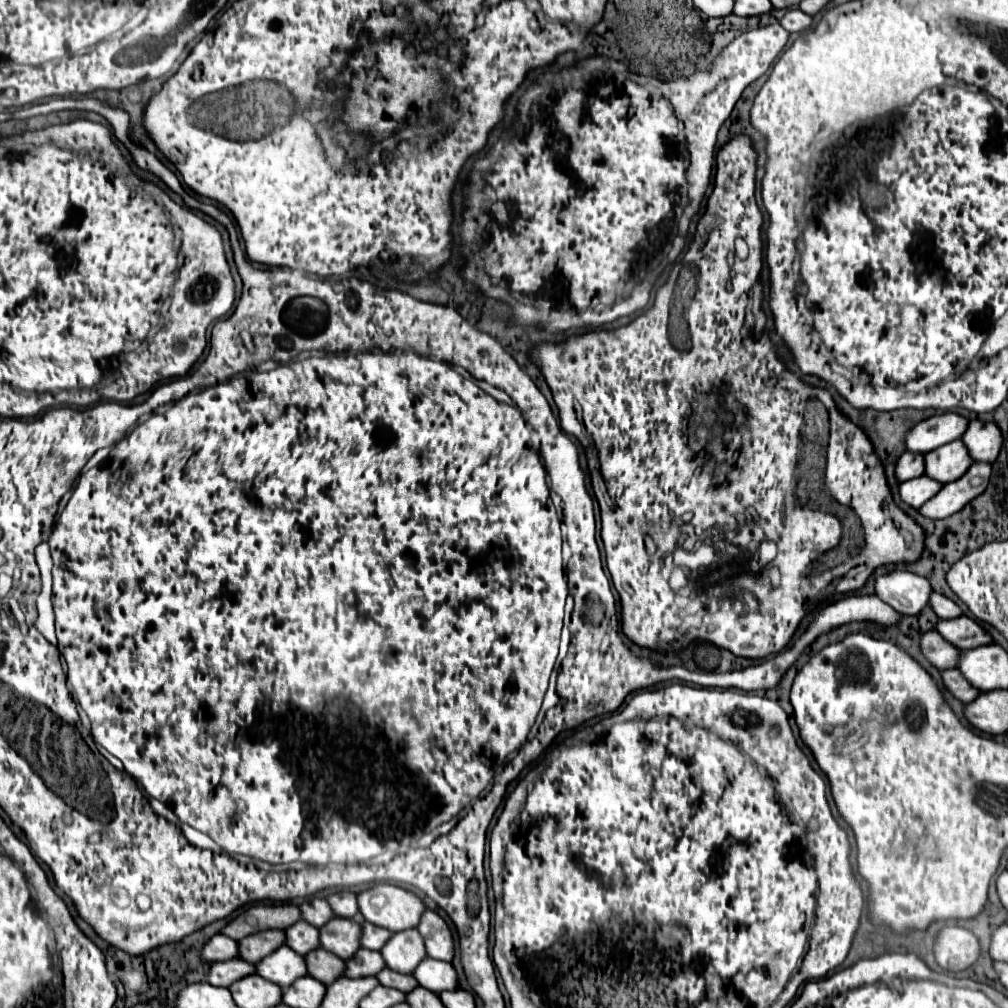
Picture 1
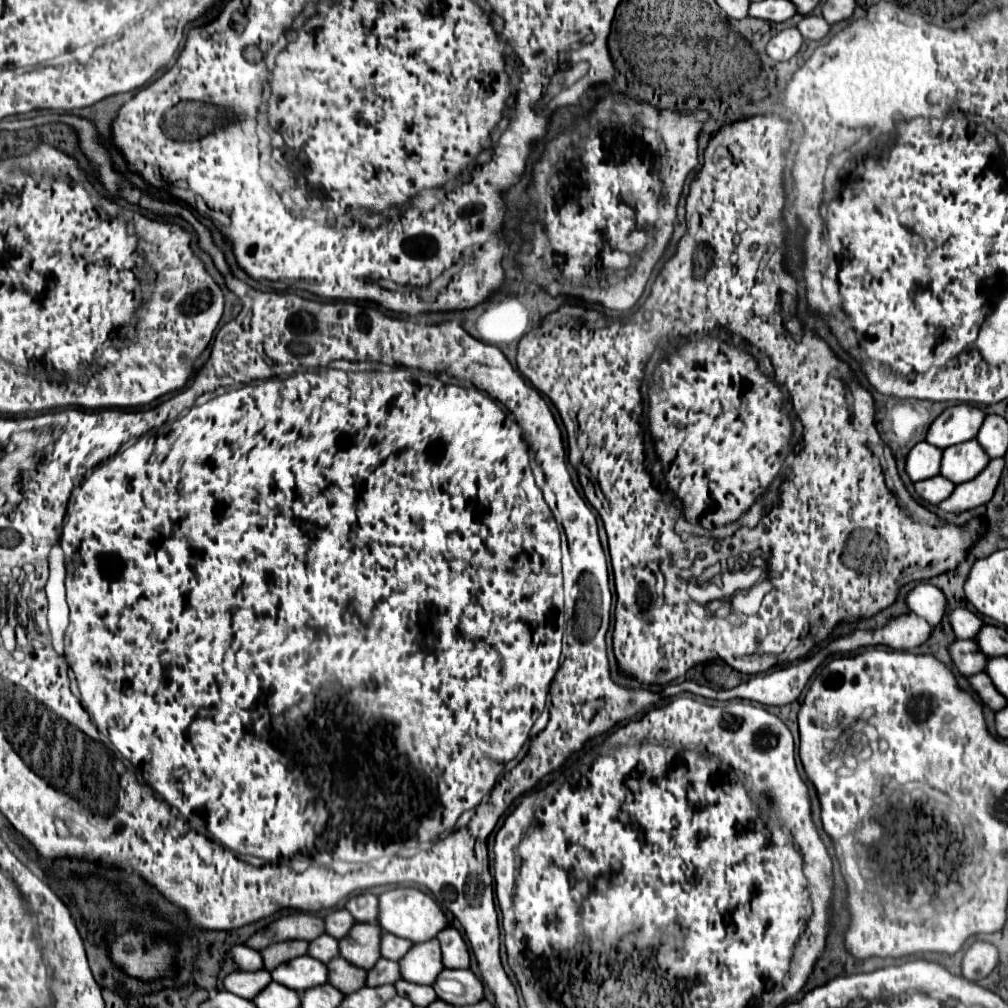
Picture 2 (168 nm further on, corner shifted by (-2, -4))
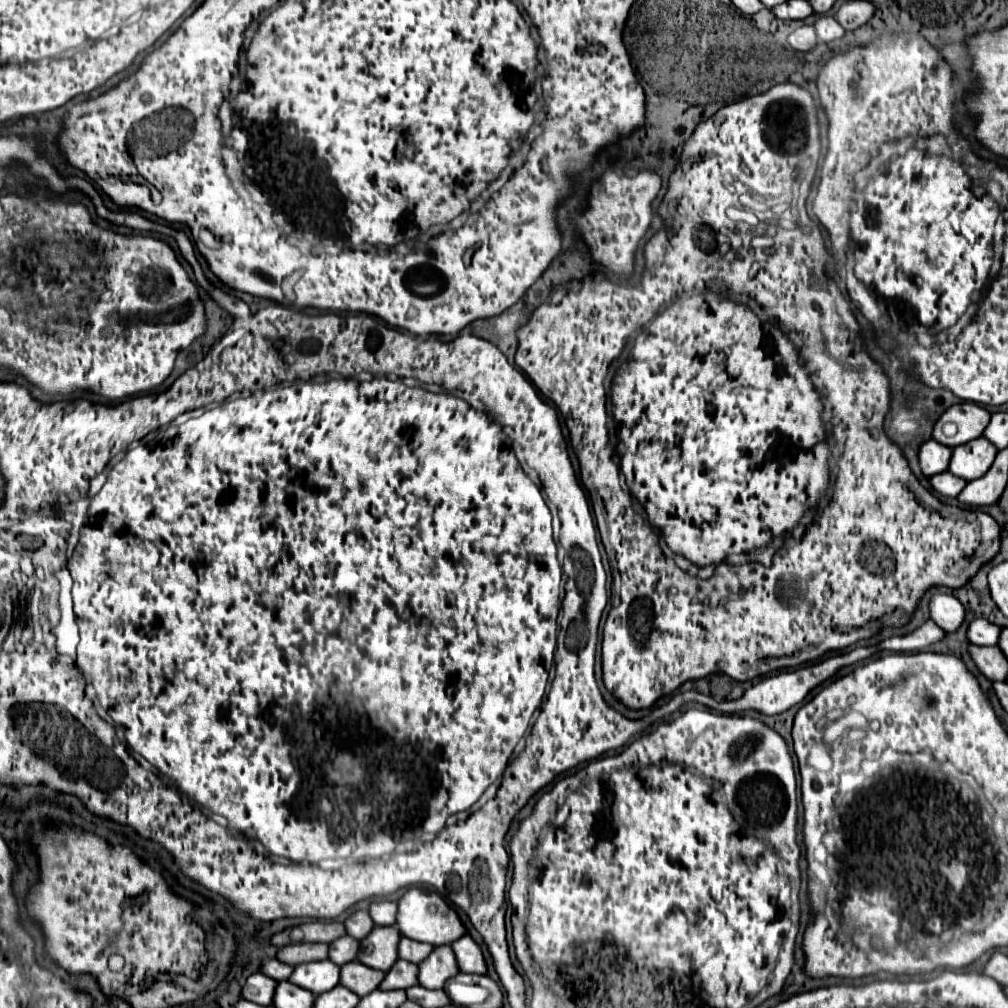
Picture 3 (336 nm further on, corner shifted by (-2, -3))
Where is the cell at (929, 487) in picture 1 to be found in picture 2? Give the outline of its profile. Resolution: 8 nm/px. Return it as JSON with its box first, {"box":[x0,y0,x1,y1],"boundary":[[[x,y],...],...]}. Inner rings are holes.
{"box":[916,476,956,504],"boundary":[[[934,476],[928,480],[920,480],[916,484],[916,492],[930,504],[940,504],[954,492],[954,488],[956,488],[956,484],[952,484],[944,476]]]}

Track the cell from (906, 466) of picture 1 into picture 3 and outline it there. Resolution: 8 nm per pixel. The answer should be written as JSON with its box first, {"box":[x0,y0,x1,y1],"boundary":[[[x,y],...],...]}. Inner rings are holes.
{"box":[918,439,952,477],"boundary":[[[930,439],[926,443],[920,445],[920,453],[918,453],[918,463],[920,463],[920,471],[926,477],[932,477],[936,473],[944,473],[948,469],[948,461],[950,461],[952,449]]]}

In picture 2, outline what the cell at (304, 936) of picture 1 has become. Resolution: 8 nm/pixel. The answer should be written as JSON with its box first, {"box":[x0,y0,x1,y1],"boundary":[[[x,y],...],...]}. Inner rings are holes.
{"box":[308,934,340,962],"boundary":[[[324,934],[324,936],[318,936],[316,940],[310,942],[310,952],[308,952],[312,958],[320,960],[320,962],[330,962],[332,958],[340,956],[340,948],[338,948],[338,940]]]}

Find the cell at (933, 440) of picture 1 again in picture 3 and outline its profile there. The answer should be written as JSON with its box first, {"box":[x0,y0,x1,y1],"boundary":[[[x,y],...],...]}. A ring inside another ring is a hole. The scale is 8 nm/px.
{"box":[932,403,990,447],"boundary":[[[958,403],[946,409],[934,425],[932,439],[946,447],[964,445],[982,435],[990,423],[990,413],[976,403]]]}

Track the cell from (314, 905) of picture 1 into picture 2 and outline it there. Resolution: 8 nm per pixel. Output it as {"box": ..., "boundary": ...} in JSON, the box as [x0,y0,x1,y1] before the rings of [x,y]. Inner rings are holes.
{"box":[324,908,356,940],"boundary":[[[346,908],[330,912],[324,920],[326,920],[326,934],[330,934],[330,936],[334,936],[338,940],[344,938],[344,936],[348,936],[350,928],[356,924],[354,916]]]}

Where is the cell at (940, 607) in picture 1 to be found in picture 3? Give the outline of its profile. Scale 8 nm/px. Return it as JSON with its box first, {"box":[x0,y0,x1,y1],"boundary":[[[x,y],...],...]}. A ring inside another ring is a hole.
{"box":[966,619,1000,645],"boundary":[[[972,619],[966,631],[966,637],[974,645],[996,645],[1000,635],[1000,627],[986,619]]]}

